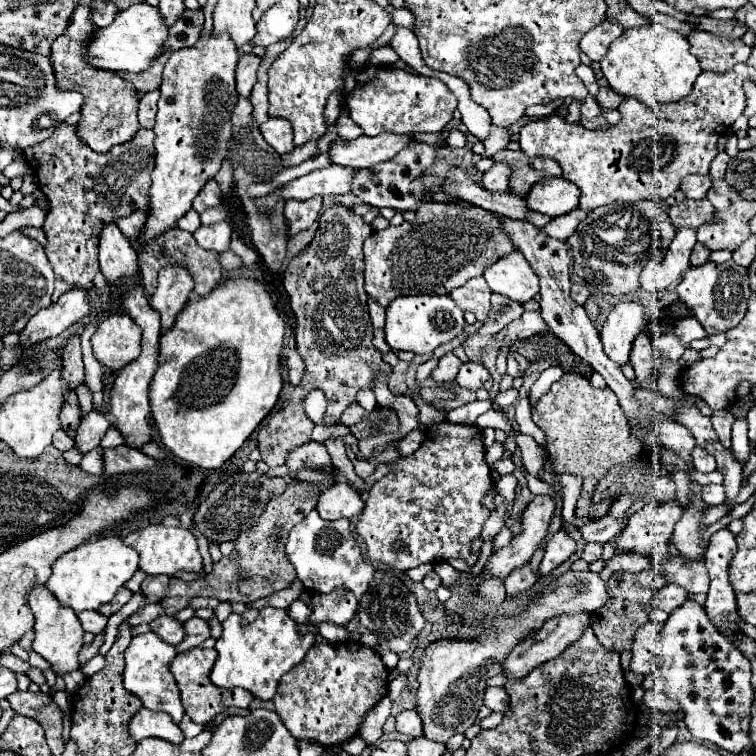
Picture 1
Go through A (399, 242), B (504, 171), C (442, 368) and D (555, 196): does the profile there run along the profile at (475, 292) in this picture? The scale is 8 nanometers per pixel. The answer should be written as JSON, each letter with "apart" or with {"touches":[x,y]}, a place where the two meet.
{"A":{"touches":[465,282]},"B":"apart","C":"apart","D":"apart"}

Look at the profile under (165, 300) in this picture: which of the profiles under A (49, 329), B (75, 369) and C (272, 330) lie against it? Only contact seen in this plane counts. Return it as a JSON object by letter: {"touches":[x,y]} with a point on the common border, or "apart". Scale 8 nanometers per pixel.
{"A":"apart","B":"apart","C":{"touches":[177,315]}}

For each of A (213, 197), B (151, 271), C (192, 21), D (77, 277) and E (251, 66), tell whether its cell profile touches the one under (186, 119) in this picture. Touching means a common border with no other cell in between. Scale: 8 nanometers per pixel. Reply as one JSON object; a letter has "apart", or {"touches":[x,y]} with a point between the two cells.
{"A":{"touches":[199,191]},"B":{"touches":[158,236]},"C":{"touches":[188,46]},"D":{"touches":[153,168]},"E":{"touches":[235,77]}}

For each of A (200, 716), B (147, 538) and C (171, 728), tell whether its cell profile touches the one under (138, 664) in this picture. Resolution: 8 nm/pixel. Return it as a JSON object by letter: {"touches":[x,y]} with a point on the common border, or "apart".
{"A":{"touches":[176,683]},"B":"apart","C":{"touches":[163,712]}}

